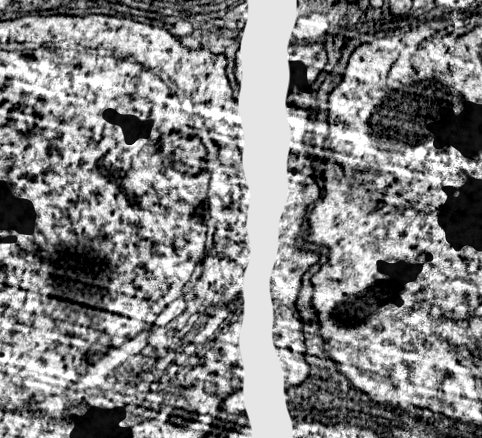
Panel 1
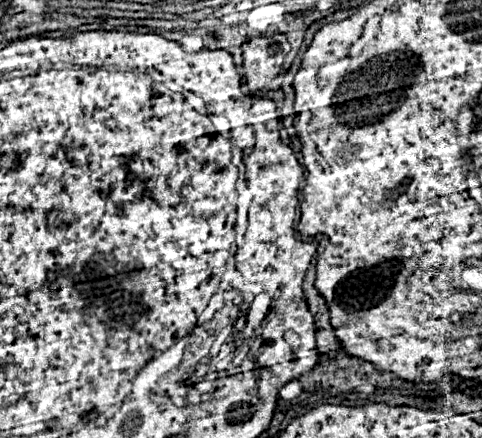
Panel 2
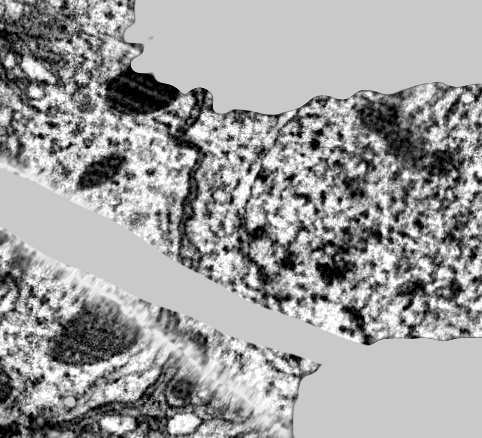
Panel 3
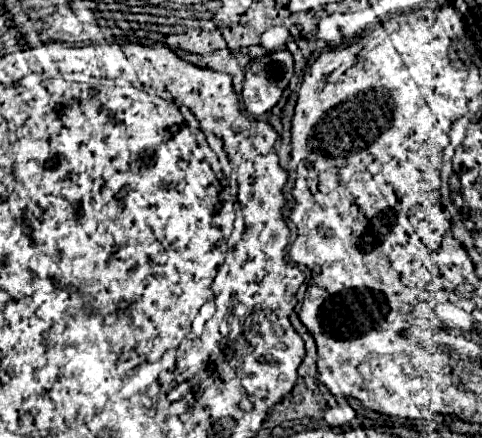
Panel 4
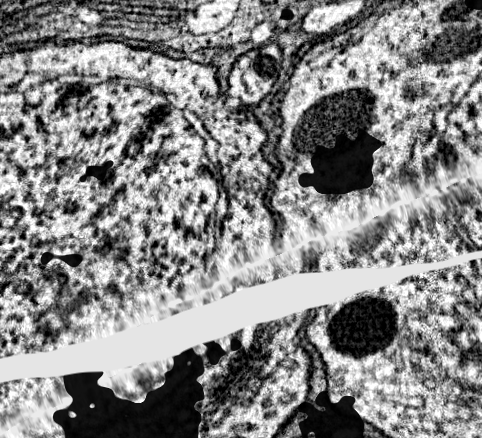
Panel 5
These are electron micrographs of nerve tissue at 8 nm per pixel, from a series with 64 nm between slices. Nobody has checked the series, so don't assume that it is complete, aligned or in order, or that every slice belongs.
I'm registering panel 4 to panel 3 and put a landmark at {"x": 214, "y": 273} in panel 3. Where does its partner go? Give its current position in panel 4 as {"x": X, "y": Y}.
{"x": 257, "y": 138}

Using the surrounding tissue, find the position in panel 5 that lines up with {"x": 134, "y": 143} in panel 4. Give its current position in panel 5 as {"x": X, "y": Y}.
{"x": 123, "y": 129}

